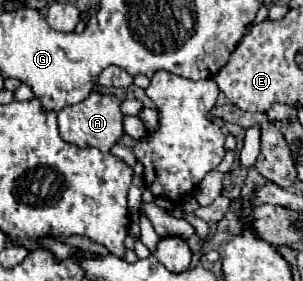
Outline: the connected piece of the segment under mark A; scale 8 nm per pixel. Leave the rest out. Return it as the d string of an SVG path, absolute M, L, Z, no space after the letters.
M92 92L86 100L66 106L64 110L58 112L58 128L60 128L60 138L64 142L76 144L80 148L98 148L102 152L110 152L110 148L116 144L116 140L124 134L122 128L122 118L124 114L120 112L120 100L112 94L102 94L102 92Z

